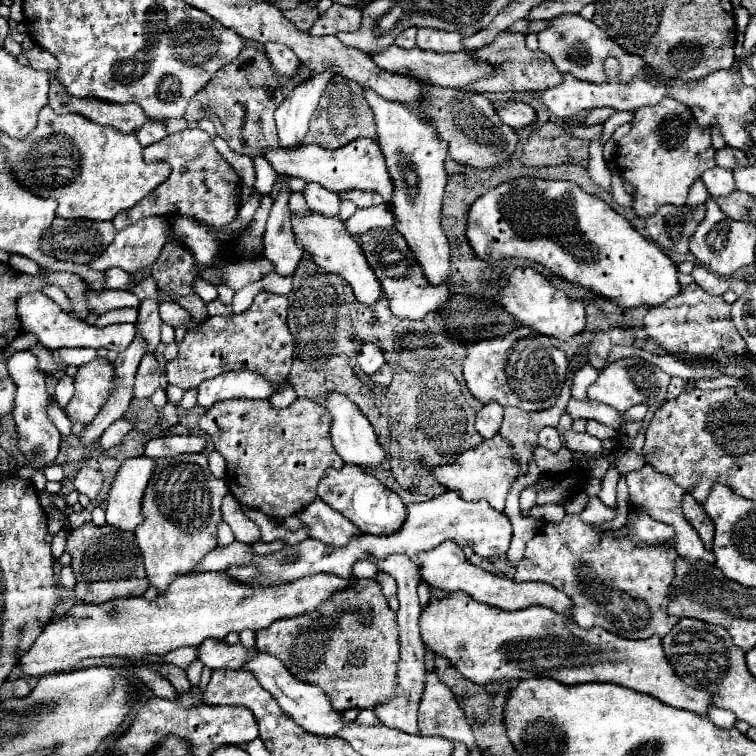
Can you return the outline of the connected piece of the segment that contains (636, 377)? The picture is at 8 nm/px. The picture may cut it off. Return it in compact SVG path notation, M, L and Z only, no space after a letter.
M632 356L632 358L616 360L610 366L606 366L600 372L598 380L592 386L588 386L588 398L608 404L620 412L626 412L628 408L632 408L636 404L646 402L648 406L652 406L652 404L664 402L668 382L670 382L670 376L666 372L662 372L658 366L654 366L652 362L644 362L638 356Z

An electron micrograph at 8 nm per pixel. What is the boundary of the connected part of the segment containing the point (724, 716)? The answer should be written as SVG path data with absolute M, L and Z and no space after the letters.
M712 706L712 708L708 708L708 720L714 722L716 726L720 726L720 728L732 728L734 722L736 722L736 716L728 710Z

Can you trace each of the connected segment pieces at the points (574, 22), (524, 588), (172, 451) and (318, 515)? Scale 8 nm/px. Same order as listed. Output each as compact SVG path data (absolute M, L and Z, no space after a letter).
M564 14L564 16L556 18L550 28L546 28L544 32L538 34L538 42L540 42L540 50L552 58L552 62L556 64L556 68L562 74L572 74L574 78L588 80L592 84L602 84L608 80L608 74L604 70L606 58L618 60L618 64L620 64L618 78L622 82L632 80L638 72L642 72L642 68L646 70L646 62L642 60L642 56L622 50L602 28L598 28L590 20L584 20L580 14Z
M446 540L438 548L420 552L418 558L420 558L420 576L432 588L440 588L448 592L462 590L462 592L468 592L476 602L484 602L502 610L522 610L532 604L540 604L554 610L556 614L562 614L564 618L572 618L572 608L574 608L572 600L566 594L558 592L554 586L544 582L514 582L506 576L494 576L474 566L472 562L468 562L462 548L454 540Z
M160 436L152 438L146 442L146 456L150 458L164 458L164 456L176 456L176 454L192 454L192 452L202 452L206 446L206 440L202 436Z
M316 498L310 508L306 508L306 512L302 512L298 518L310 528L312 538L332 548L344 548L352 538L364 536L364 532L346 520L346 516L328 508L328 504L320 498Z

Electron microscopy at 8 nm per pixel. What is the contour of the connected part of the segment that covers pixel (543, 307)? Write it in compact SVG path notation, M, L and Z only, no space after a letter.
M530 266L516 268L506 286L500 290L502 296L502 306L522 324L534 328L538 334L546 336L556 336L560 340L568 340L572 334L578 334L586 326L586 312L584 304L580 300L572 300L566 296L560 288L556 288L546 276L536 272Z

